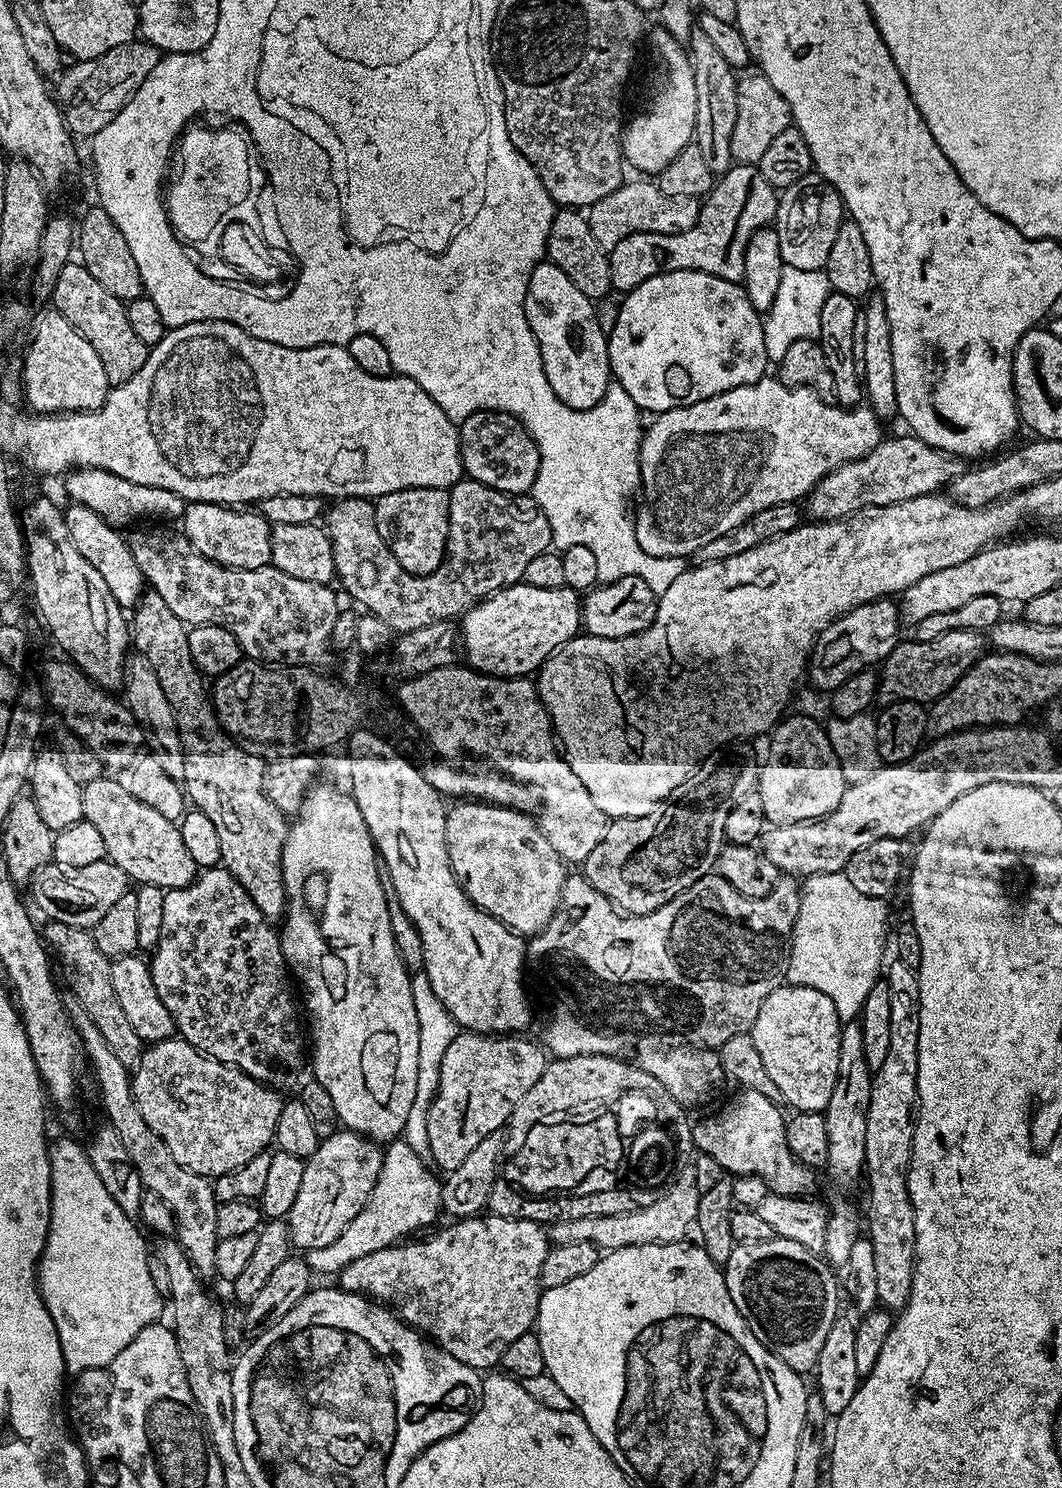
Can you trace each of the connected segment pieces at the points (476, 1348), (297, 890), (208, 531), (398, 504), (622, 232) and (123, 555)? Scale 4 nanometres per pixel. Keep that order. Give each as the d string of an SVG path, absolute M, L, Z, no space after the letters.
M484 1214L479 1218L457 1219L455 1222L452 1222L449 1228L442 1229L437 1236L432 1236L429 1240L420 1240L417 1244L408 1243L412 1242L401 1242L386 1250L374 1250L374 1254L366 1254L366 1258L357 1258L356 1261L350 1262L350 1266L346 1266L338 1274L339 1287L343 1288L346 1292L356 1292L360 1296L367 1296L373 1301L395 1310L398 1313L399 1319L415 1328L417 1332L423 1334L429 1341L434 1342L435 1347L441 1353L449 1352L453 1356L451 1359L455 1363L465 1364L466 1367L473 1370L488 1368L491 1364L493 1366L499 1365L500 1355L504 1353L506 1346L510 1346L510 1342L514 1342L514 1338L522 1338L522 1334L533 1331L536 1323L536 1311L540 1306L540 1293L542 1291L540 1271L542 1270L542 1262L546 1262L546 1254L550 1247L549 1233L546 1231L545 1225L541 1224L540 1221L511 1220L510 1218Z
M323 782L309 788L294 823L288 829L284 852L281 854L281 873L284 876L283 895L286 897L286 911L282 917L284 929L281 927L278 932L280 949L291 975L295 977L298 984L300 979L300 984L304 987L304 1000L308 1003L309 1014L312 1015L310 1068L316 1071L317 1082L324 1087L324 1092L328 1095L337 1118L344 1123L341 1125L347 1131L359 1132L361 1136L377 1142L391 1142L403 1133L406 1118L410 1114L410 1106L414 1106L414 1094L418 1086L418 1014L414 1014L412 976L398 954L394 934L390 930L390 910L386 910L385 881L378 867L376 845L373 844L372 835L366 826L366 818L362 818L362 810L358 810L356 801L347 791L339 792L338 789L331 788Z
M192 502L184 509L182 531L190 546L202 558L220 564L223 568L258 570L272 563L270 538L272 525L256 510L241 510L236 506Z
M407 488L375 501L378 534L388 541L398 566L415 576L428 576L444 561L450 530L450 498L447 488Z
M648 178L629 179L614 194L606 194L599 202L587 209L586 217L598 246L610 250L630 234L639 232L685 232L698 222L701 201L694 198L674 198L662 194L658 185Z
M72 504L69 509L64 512L64 520L68 524L68 537L72 539L74 546L78 546L78 554L82 554L82 558L86 558L86 562L90 562L90 566L94 566L94 570L98 570L98 574L102 574L106 586L110 589L110 594L114 594L114 602L118 602L120 607L125 610L135 609L146 591L146 581L144 575L139 572L137 563L134 562L127 539L98 514L94 514L94 510L81 504Z

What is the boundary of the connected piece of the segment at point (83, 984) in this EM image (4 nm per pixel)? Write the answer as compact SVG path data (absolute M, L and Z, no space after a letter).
M49 923L43 929L42 935L50 949L51 955L60 959L60 964L64 967L64 980L68 983L71 999L77 1000L90 1014L90 1022L98 1026L102 1038L106 1038L110 1051L120 1059L122 1066L129 1070L135 1069L143 1055L146 1044L138 1038L134 1031L134 1026L126 1019L122 1006L118 1003L118 994L114 994L114 982L110 982L110 970L112 969L110 958L98 950L94 942L91 931L87 928L75 928L65 924Z

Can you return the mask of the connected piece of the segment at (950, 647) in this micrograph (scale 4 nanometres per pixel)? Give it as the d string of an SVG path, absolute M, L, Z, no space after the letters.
M950 630L930 642L915 638L906 640L897 643L896 649L879 665L878 700L881 705L892 704L896 700L917 700L919 704L931 705L951 690L958 678L962 678L968 668L973 668L986 652L985 637L966 630Z

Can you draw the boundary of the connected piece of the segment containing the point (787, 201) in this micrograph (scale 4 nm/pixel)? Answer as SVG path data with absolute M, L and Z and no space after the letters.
M819 174L798 178L794 186L783 189L776 202L774 227L785 265L794 270L821 271L826 258L830 258L834 238L838 238L844 219L846 209L838 190L834 190L834 186Z

